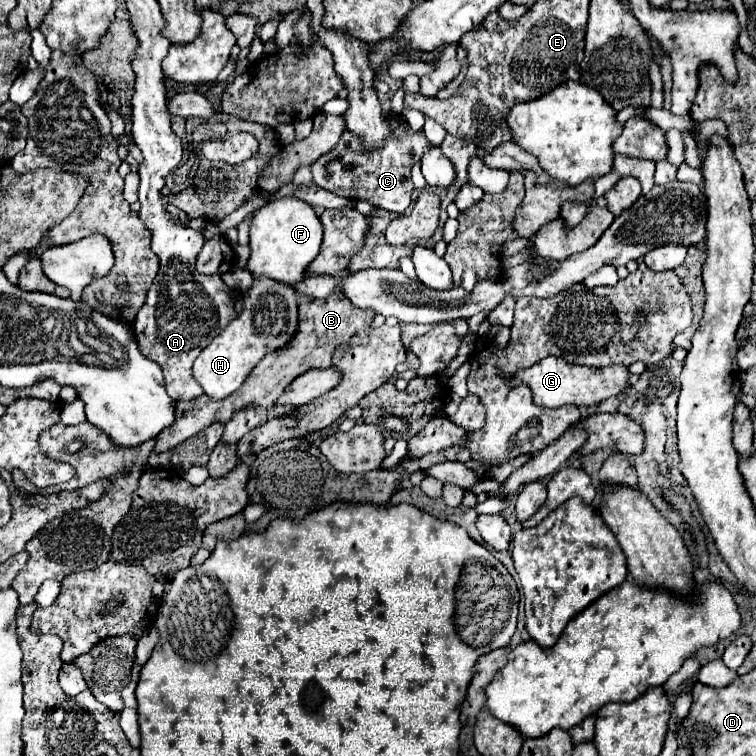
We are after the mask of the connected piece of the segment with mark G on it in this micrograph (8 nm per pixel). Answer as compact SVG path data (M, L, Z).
M543 358L541 362L533 364L527 370L517 370L511 378L511 384L525 384L531 394L533 402L547 408L559 408L565 404L575 406L597 406L599 402L607 400L609 396L615 396L623 392L629 384L629 370L623 366L607 366L607 368L583 368L577 364L569 364L565 358Z

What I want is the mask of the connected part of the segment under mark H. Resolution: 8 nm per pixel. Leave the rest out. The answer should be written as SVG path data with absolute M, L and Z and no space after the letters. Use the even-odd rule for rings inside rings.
M253 276L253 286L243 298L243 312L227 324L227 328L195 358L193 378L203 386L213 400L223 400L233 394L251 374L255 364L275 348L281 348L295 334L297 324L297 296L295 290L283 282L267 276Z

